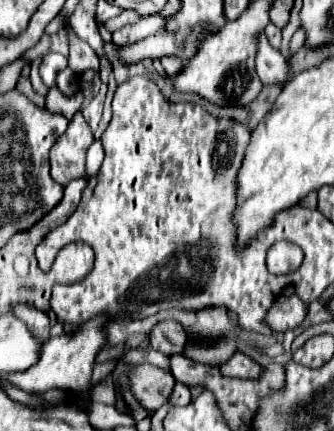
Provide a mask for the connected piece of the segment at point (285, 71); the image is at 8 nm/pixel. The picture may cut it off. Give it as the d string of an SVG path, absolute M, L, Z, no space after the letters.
M260 35L260 49L256 55L256 71L262 85L286 85L290 79L290 67L280 51L272 49L266 35Z

